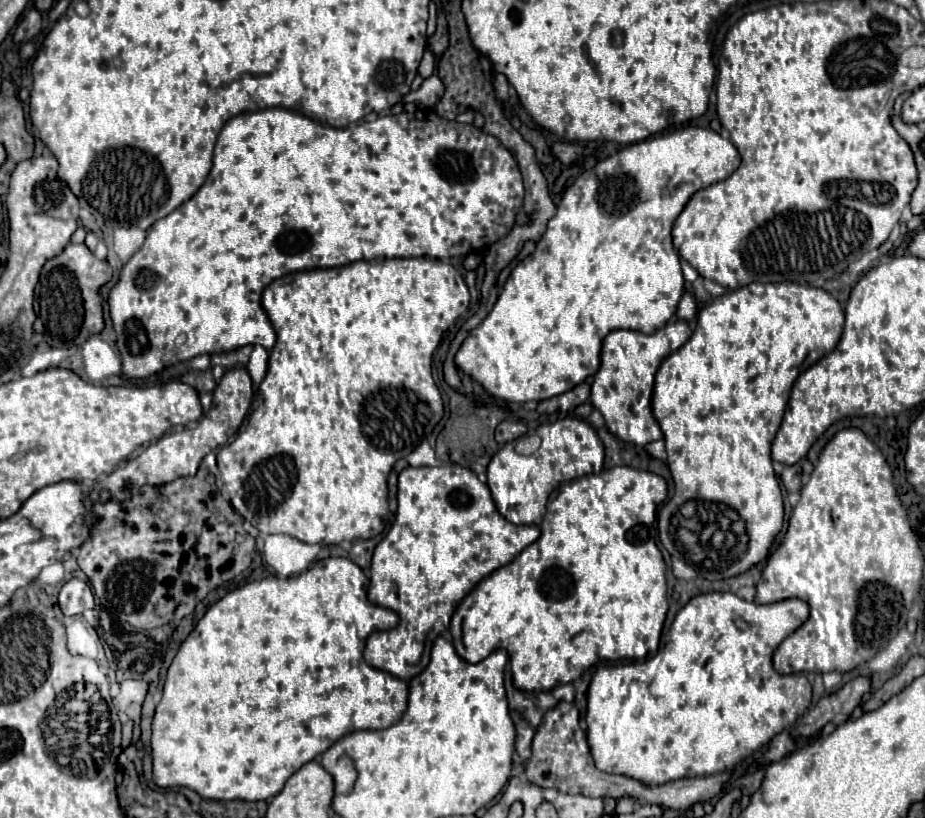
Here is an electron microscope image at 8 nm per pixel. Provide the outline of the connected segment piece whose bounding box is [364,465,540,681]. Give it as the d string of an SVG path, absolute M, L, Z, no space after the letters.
M436 465L436 467L406 467L398 475L398 511L394 525L386 537L376 545L370 565L368 599L374 605L388 607L398 613L400 623L388 631L374 631L366 639L364 659L368 665L388 671L404 681L423 670L418 661L423 659L424 643L430 633L441 635L448 629L456 605L492 571L508 565L524 547L540 537L536 525L514 525L506 521L490 495L486 483L480 483L476 473L462 465Z

